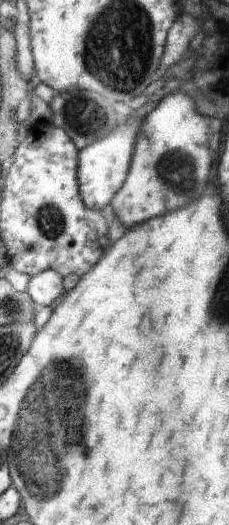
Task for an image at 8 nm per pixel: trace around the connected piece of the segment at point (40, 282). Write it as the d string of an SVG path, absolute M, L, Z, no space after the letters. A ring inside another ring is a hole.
M45 270L31 277L26 290L34 303L42 307L54 306L59 301L61 291L63 291L63 279L53 270Z

